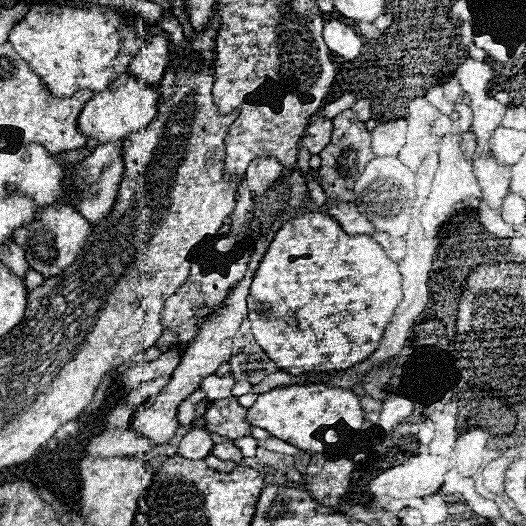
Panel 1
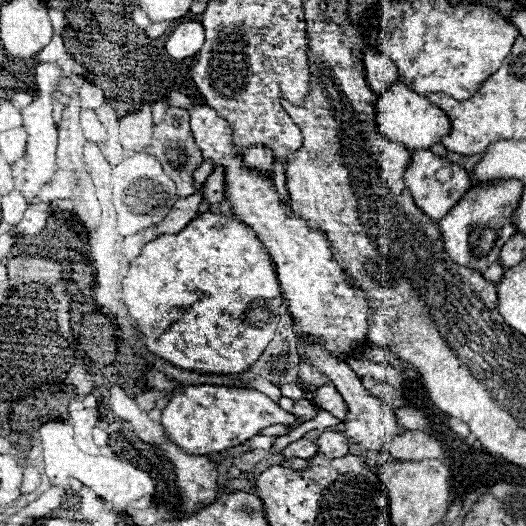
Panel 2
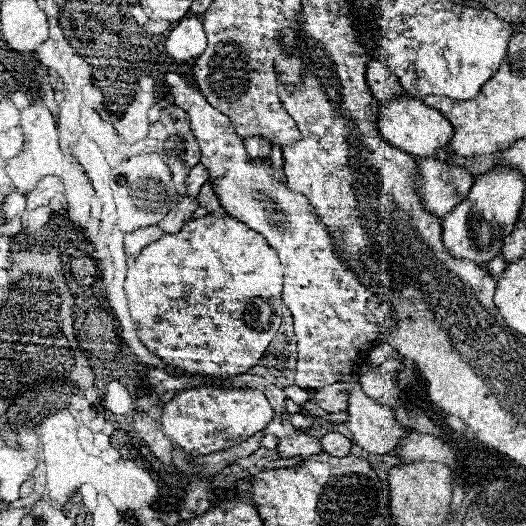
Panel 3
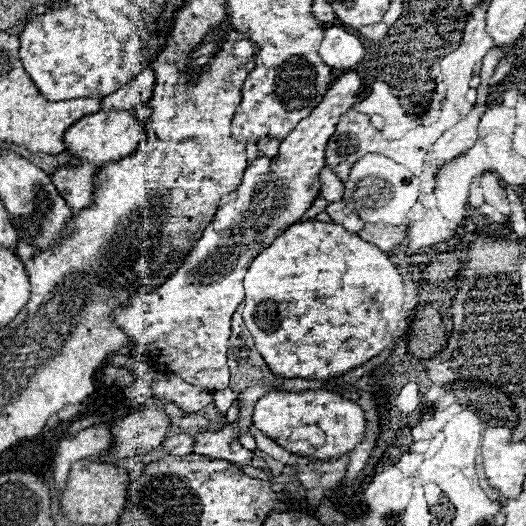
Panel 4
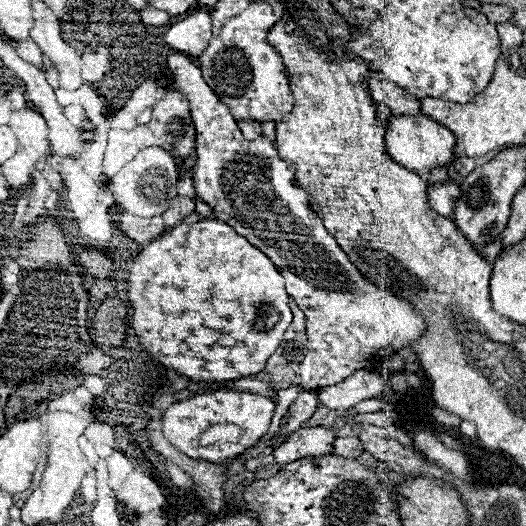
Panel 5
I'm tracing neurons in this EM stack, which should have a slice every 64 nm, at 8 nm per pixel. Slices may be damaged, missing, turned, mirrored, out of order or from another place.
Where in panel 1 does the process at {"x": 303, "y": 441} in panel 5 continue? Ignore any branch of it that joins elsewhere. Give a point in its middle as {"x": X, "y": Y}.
{"x": 228, "y": 452}

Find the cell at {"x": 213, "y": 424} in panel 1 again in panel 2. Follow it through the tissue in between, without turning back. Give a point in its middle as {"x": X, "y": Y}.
{"x": 302, "y": 410}

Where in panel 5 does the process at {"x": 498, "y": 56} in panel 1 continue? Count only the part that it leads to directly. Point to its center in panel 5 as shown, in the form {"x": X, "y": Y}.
{"x": 11, "y": 3}

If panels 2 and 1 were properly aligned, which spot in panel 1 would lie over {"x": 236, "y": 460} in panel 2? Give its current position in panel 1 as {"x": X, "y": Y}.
{"x": 289, "y": 460}

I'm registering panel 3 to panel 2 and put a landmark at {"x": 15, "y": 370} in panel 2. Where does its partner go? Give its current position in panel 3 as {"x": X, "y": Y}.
{"x": 15, "y": 370}

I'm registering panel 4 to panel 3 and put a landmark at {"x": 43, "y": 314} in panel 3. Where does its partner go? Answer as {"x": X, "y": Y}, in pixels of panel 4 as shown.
{"x": 484, "y": 318}

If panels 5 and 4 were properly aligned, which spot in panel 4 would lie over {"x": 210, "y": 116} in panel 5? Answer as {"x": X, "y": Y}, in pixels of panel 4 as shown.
{"x": 313, "y": 129}

